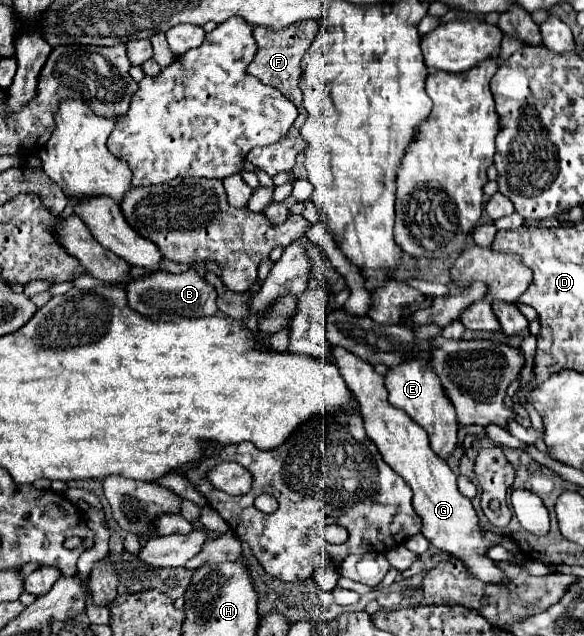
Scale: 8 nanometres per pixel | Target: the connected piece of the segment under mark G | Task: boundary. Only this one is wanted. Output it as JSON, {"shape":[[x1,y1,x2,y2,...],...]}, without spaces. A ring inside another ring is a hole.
{"shape":[[334,347,334,359,340,367,340,375,346,381,348,389,354,393,360,415,364,419,366,435,376,443,382,459,410,485,414,491,412,505,414,511,422,517,422,535,436,549,446,551,448,555,464,561,468,573,480,579,482,583,504,583,504,571,486,557,490,549,490,541,484,539,484,529,480,529,478,515,468,497,464,497,456,487,456,475,450,471,448,463,438,457,428,443,428,435,420,425,416,425,402,409,396,409,388,403,388,391,384,387,382,375,374,371,374,367,360,357,348,353,346,349]]}

